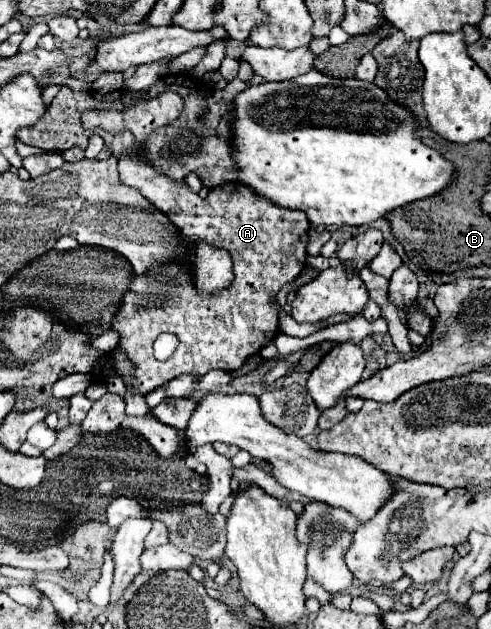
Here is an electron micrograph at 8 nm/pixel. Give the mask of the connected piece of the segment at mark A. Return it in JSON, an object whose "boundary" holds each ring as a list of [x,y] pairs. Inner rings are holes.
{"boundary":[[[129,164],[129,174],[119,174],[119,180],[125,186],[137,188],[157,210],[161,210],[169,218],[169,222],[173,222],[173,226],[177,228],[179,238],[187,240],[183,242],[187,248],[191,248],[193,242],[205,240],[211,246],[227,250],[233,258],[233,282],[223,292],[197,294],[195,284],[187,274],[189,266],[185,262],[177,264],[177,260],[173,260],[171,264],[153,266],[151,270],[145,272],[145,276],[135,276],[131,280],[131,286],[123,296],[121,308],[111,322],[111,330],[119,332],[117,350],[121,350],[131,360],[135,370],[133,374],[135,380],[133,382],[123,380],[123,384],[135,394],[149,394],[155,388],[167,384],[169,380],[179,378],[181,374],[203,376],[209,370],[233,372],[241,368],[241,364],[253,354],[257,354],[269,340],[273,340],[279,330],[279,314],[271,306],[271,302],[281,290],[281,286],[295,280],[305,268],[307,262],[305,246],[311,228],[309,220],[305,218],[305,214],[301,214],[301,210],[281,210],[277,206],[271,206],[271,202],[263,202],[263,198],[257,198],[253,190],[249,190],[239,182],[227,184],[227,188],[225,186],[213,188],[209,190],[209,196],[203,200],[199,198],[199,194],[193,194],[187,184],[177,186],[173,180],[165,178],[165,174],[157,174],[157,170],[153,170],[149,164]],[[163,332],[175,334],[179,338],[179,346],[175,348],[171,358],[159,362],[153,356],[153,342]]]}

